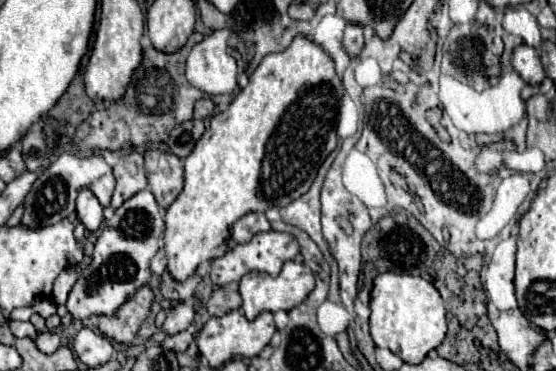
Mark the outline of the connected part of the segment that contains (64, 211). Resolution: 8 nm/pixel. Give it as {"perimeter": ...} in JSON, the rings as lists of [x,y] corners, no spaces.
{"perimeter":[[[62,152],[32,184],[30,192],[26,194],[22,206],[24,206],[24,214],[22,214],[22,224],[38,230],[44,226],[52,226],[64,218],[68,218],[74,212],[74,202],[76,196],[82,188],[88,188],[96,194],[96,198],[100,200],[102,206],[110,204],[112,192],[114,192],[114,174],[112,168],[106,164],[106,160],[98,154],[92,156],[76,156],[76,154],[66,154]]]}

